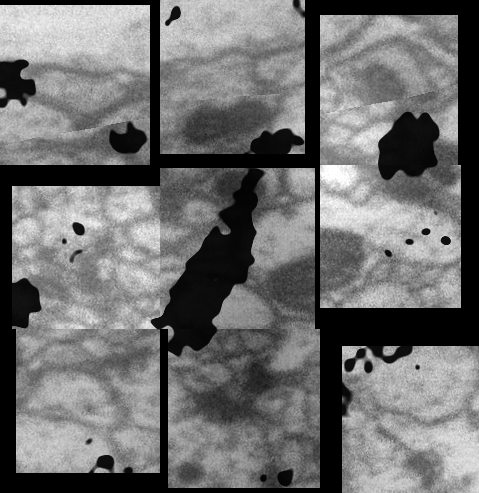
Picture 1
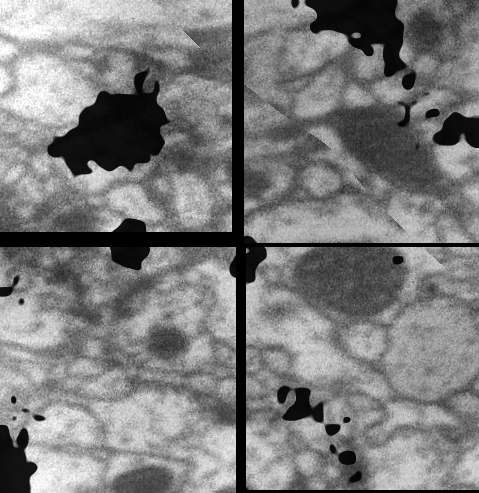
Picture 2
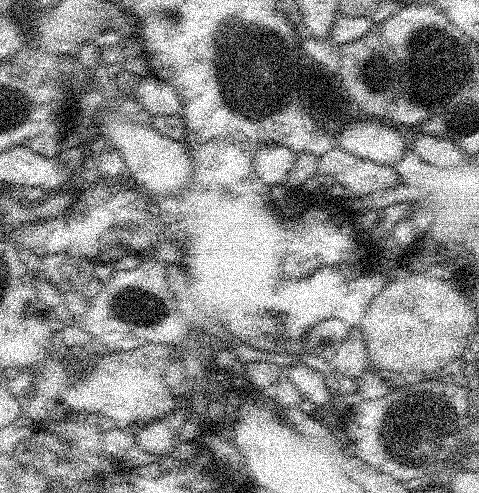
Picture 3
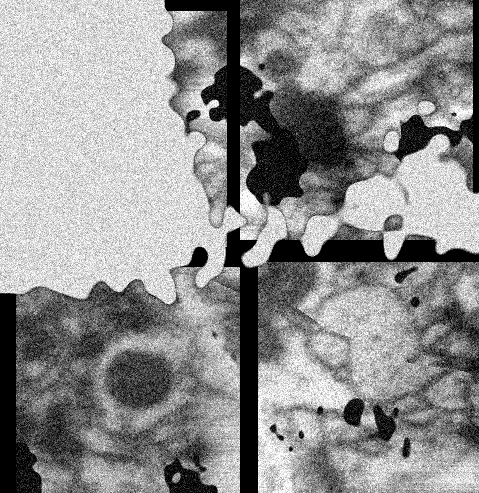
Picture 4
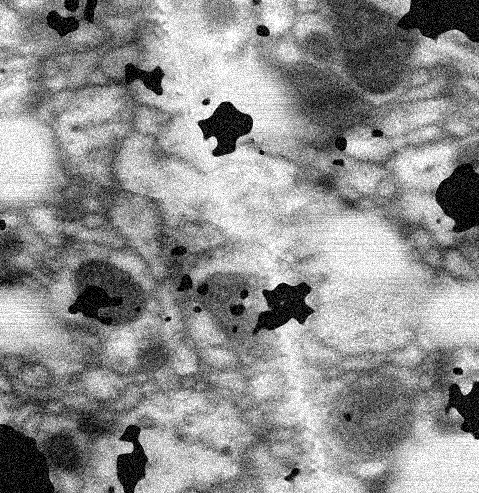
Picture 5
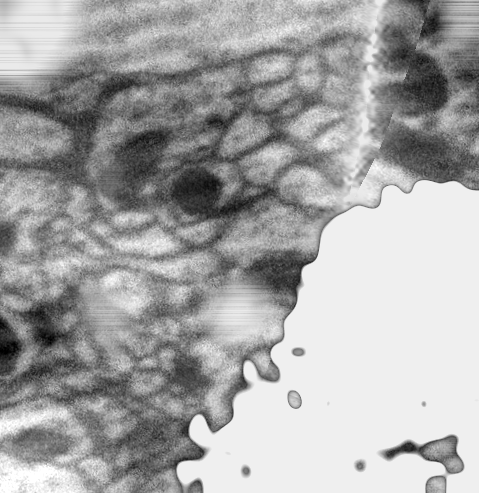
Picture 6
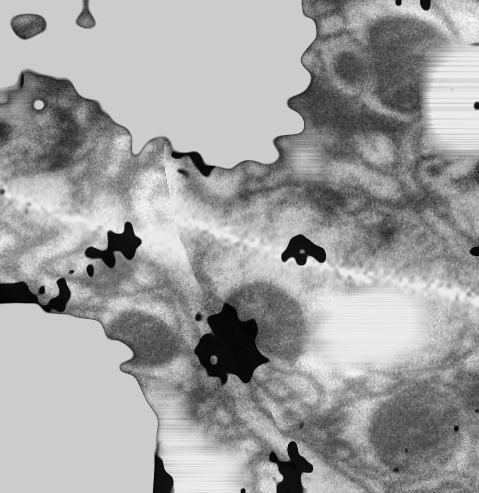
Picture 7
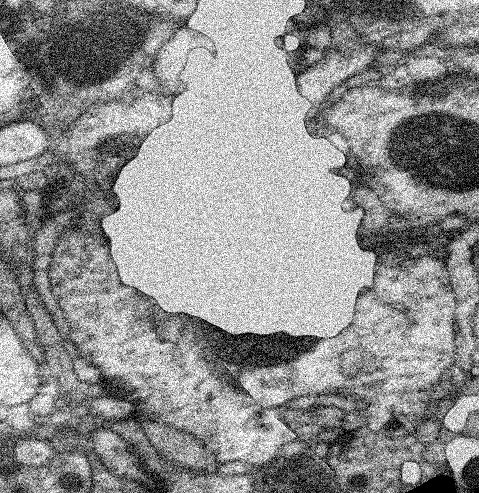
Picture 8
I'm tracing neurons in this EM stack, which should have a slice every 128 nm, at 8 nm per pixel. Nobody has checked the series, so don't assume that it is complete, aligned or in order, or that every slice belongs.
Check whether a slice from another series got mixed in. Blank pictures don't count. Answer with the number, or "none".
8

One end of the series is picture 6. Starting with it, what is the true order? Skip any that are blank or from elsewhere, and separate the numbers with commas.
6, 1, 2, 4, 5, 7, 3

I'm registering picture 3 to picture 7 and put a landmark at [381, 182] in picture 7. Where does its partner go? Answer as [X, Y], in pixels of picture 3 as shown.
[401, 189]

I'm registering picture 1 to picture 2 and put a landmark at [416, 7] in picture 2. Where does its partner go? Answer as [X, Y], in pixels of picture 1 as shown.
[360, 45]

